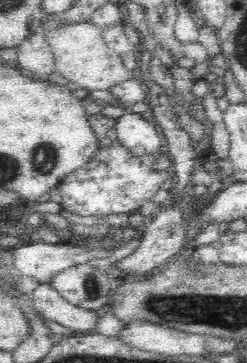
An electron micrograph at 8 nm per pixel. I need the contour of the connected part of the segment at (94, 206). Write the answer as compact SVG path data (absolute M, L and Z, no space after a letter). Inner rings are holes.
M99 113L87 115L87 119L91 130L97 136L98 144L95 145L94 156L80 168L66 174L56 187L62 197L62 210L80 216L96 216L99 218L108 216L108 214L136 213L139 208L153 200L163 182L170 178L167 171L158 171L152 167L152 158L164 153L164 150L157 154L150 154L150 156L131 156L129 150L126 150L115 138L115 118Z

